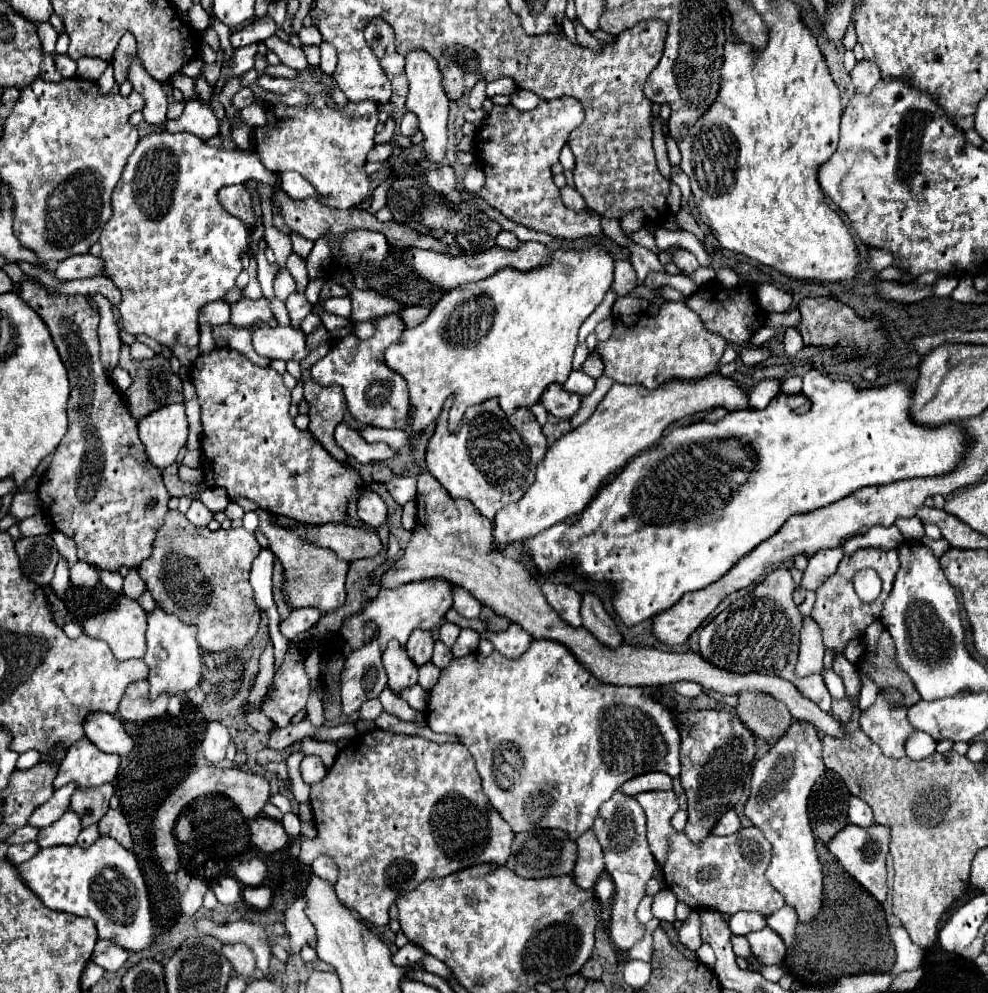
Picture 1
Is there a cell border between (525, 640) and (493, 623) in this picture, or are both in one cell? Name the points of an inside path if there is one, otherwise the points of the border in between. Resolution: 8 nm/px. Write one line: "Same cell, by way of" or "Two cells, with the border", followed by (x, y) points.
Two cells, with the border (485, 632), (504, 632), (510, 626), (510, 623)

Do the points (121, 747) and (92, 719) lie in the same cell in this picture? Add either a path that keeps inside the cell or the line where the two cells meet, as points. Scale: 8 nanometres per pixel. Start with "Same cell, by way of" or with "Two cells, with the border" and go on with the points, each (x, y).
Same cell, by way of (107, 726)

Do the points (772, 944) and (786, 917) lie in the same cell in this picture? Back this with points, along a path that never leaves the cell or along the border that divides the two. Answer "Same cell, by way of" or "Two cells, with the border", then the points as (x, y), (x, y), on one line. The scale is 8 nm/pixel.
Two cells, with the border (767, 927), (777, 932), (783, 938), (783, 942), (785, 942), (785, 946), (789, 950), (789, 956)

